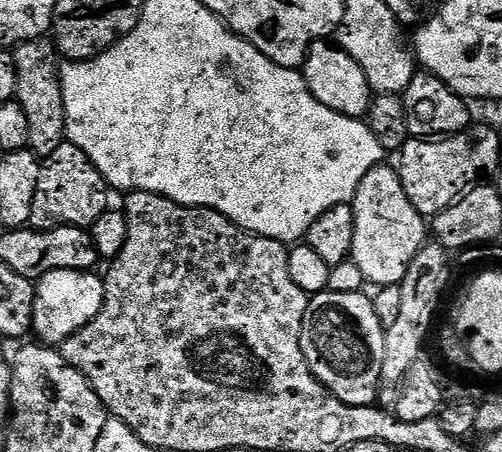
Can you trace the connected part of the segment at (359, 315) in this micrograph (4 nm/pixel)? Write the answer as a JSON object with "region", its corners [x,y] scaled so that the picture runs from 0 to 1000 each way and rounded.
{"region":[[[649,646],[616,662],[608,706],[600,712],[600,774],[616,819],[675,885],[701,898],[741,898],[753,887],[751,852],[767,814],[767,735],[759,704],[727,646]]]}

